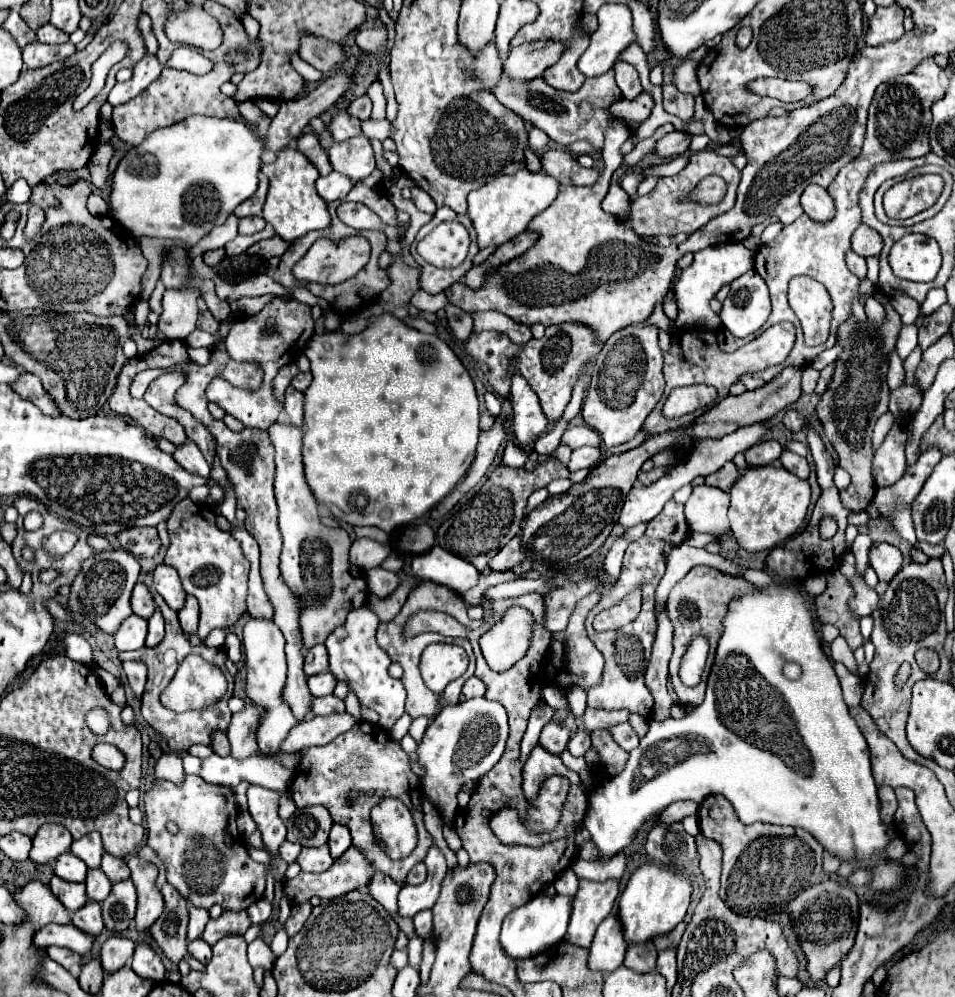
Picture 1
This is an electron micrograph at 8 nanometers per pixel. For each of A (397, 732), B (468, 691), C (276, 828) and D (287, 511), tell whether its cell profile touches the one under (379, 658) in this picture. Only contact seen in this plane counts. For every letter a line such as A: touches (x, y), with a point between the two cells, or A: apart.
A: touches (395, 722)
B: apart
C: apart
D: touches (340, 625)

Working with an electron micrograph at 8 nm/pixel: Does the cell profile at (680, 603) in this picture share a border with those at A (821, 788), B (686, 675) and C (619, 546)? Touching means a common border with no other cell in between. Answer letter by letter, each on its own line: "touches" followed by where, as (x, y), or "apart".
A: touches (718, 642)
B: touches (705, 661)
C: apart

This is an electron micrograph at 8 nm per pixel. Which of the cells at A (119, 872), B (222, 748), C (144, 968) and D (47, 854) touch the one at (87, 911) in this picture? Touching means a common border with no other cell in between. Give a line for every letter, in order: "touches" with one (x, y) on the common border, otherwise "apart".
A: apart
B: apart
C: apart
D: apart

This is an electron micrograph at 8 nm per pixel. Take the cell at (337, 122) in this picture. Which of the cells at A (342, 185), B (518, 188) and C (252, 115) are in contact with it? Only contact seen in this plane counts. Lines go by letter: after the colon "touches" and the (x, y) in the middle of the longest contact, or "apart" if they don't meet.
A: apart
B: apart
C: apart

